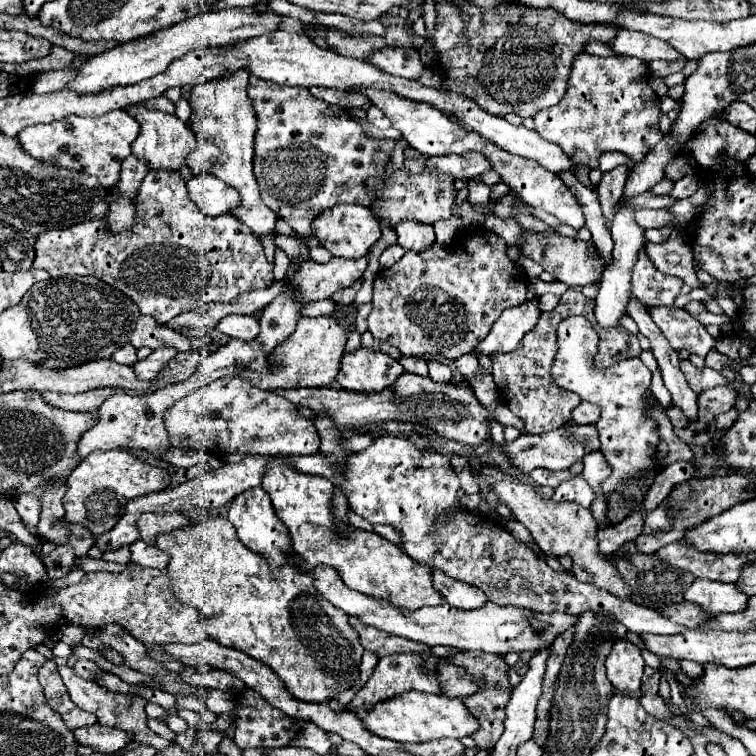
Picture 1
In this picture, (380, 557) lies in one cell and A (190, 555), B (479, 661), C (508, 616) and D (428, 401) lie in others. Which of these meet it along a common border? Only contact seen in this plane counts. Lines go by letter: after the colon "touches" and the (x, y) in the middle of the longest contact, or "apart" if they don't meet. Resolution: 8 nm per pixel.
A: touches (300, 568)
B: apart
C: touches (370, 594)
D: apart

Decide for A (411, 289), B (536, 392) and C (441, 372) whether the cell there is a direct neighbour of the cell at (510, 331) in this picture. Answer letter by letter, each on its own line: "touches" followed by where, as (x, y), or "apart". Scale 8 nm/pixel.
A: touches (496, 320)
B: touches (520, 340)
C: apart

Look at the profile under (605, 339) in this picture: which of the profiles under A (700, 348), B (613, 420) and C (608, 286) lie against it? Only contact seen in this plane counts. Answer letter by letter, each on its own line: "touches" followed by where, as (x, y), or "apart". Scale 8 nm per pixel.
A: apart
B: touches (597, 352)
C: touches (607, 329)

